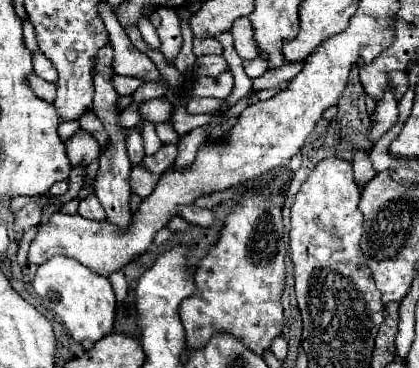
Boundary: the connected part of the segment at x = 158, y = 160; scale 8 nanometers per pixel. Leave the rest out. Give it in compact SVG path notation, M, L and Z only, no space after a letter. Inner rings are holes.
M175 141L175 143L165 143L165 145L161 145L161 149L159 149L157 153L145 157L145 159L143 159L143 165L145 165L149 171L161 175L165 169L173 167L177 153L179 153L179 141Z

